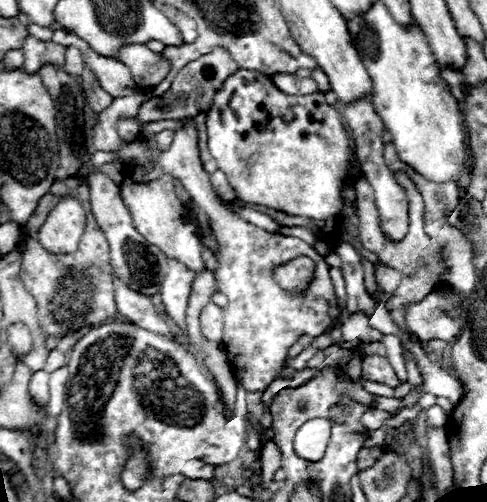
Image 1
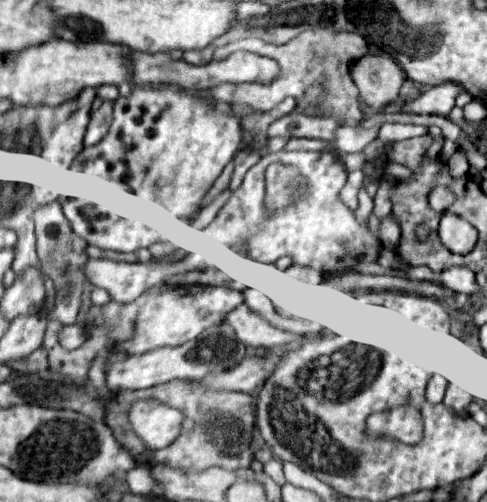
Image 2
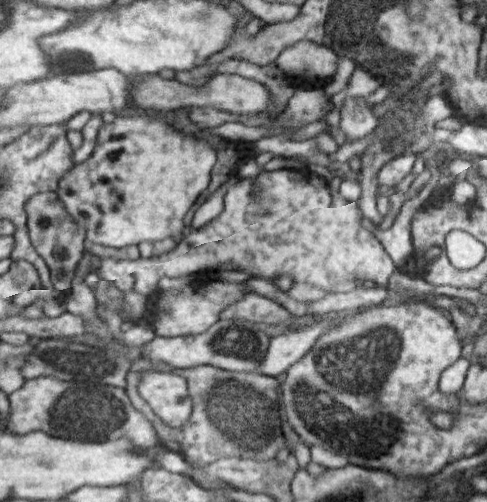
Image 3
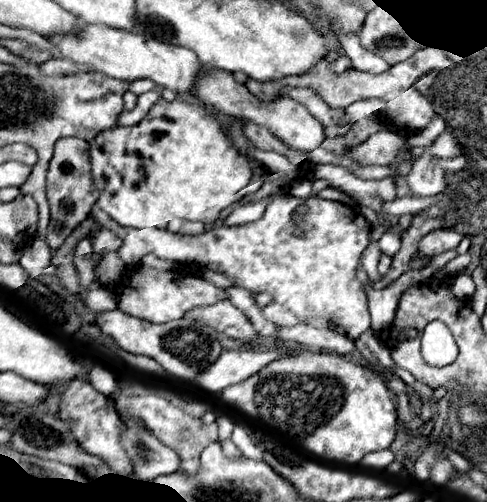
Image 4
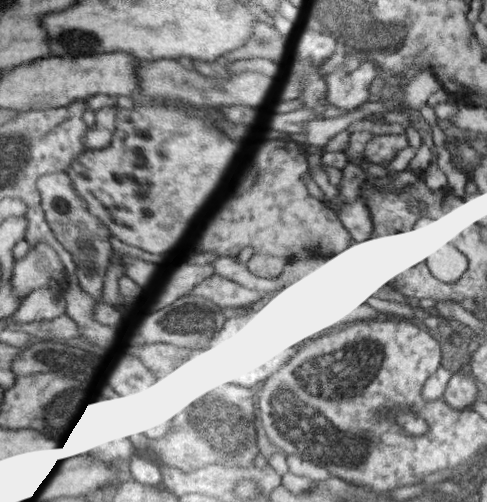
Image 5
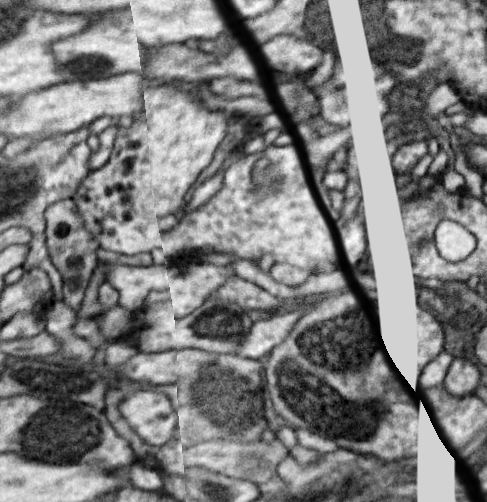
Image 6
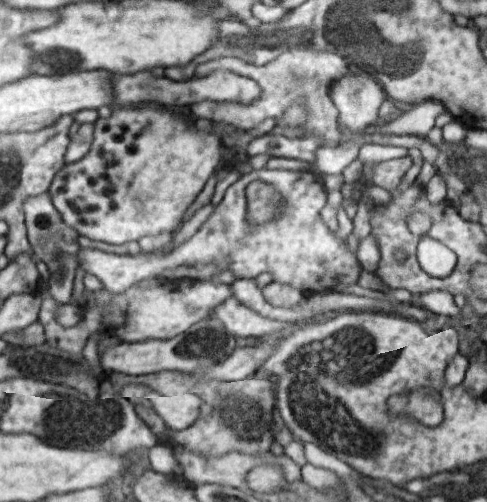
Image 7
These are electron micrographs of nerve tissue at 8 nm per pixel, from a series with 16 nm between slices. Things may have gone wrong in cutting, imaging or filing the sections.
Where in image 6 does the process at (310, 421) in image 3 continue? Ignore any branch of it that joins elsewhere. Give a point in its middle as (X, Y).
(346, 372)

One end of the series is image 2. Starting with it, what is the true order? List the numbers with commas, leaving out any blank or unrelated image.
2, 7, 1, 5, 6, 4, 3

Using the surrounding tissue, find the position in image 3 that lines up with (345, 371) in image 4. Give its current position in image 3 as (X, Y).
(389, 315)

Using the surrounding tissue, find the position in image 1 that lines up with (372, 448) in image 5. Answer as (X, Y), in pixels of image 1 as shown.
(96, 447)

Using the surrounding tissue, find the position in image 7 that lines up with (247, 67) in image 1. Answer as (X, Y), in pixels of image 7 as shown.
(50, 182)

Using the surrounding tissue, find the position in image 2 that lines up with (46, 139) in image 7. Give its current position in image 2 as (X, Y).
(68, 116)

